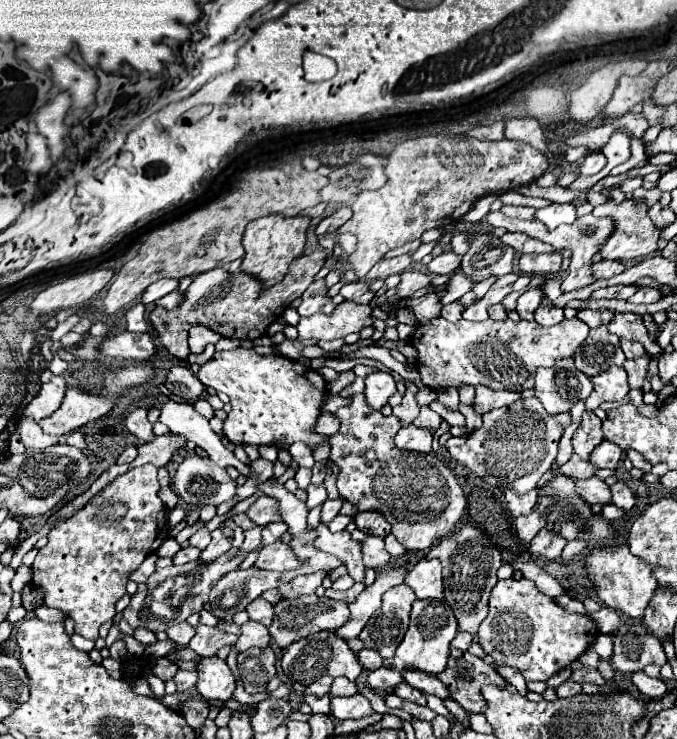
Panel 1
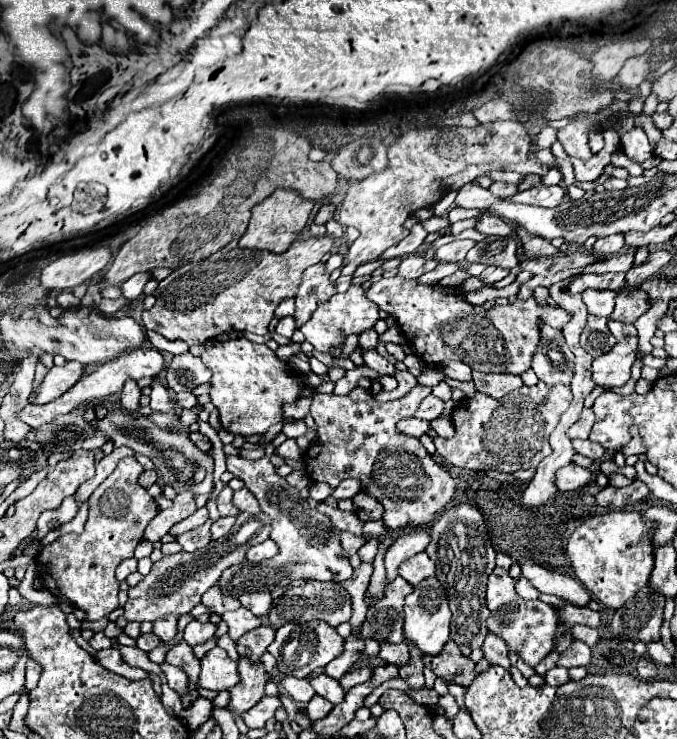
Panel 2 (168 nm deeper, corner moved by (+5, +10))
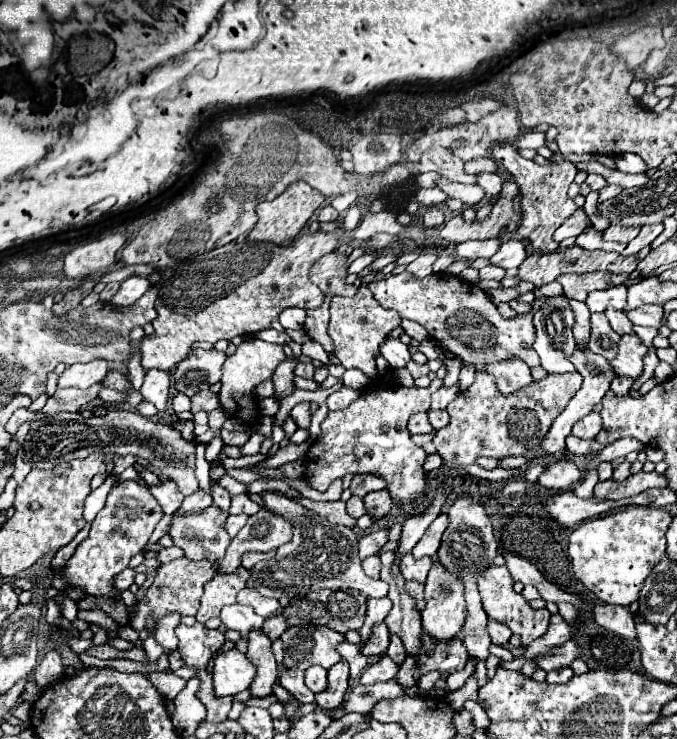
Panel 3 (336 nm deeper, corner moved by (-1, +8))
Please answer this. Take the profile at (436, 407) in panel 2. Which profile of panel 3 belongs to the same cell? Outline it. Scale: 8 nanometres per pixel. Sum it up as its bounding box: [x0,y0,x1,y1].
[431,383,459,409]

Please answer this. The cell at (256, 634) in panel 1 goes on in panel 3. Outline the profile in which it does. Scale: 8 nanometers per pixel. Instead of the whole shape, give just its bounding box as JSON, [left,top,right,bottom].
[221,603,263,639]

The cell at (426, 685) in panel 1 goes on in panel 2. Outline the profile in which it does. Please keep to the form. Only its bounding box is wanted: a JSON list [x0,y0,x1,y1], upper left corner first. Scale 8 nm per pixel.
[379,643,409,665]

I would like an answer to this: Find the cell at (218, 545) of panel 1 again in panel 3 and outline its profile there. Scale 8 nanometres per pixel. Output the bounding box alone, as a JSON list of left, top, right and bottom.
[225,515,247,537]

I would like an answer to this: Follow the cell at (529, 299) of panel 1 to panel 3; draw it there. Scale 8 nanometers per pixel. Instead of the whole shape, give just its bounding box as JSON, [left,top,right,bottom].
[517,247,637,287]

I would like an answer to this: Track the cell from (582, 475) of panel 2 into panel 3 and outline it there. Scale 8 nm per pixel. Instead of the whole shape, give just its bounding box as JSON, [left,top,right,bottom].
[537,461,581,491]

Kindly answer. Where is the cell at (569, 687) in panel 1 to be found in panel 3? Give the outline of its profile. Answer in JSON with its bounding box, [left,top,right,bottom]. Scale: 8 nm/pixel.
[547,667,573,683]

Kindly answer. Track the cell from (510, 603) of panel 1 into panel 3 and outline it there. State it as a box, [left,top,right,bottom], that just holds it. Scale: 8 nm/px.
[477,565,551,645]

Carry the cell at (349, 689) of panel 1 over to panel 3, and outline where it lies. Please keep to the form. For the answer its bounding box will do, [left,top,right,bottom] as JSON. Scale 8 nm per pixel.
[361,655,399,685]

